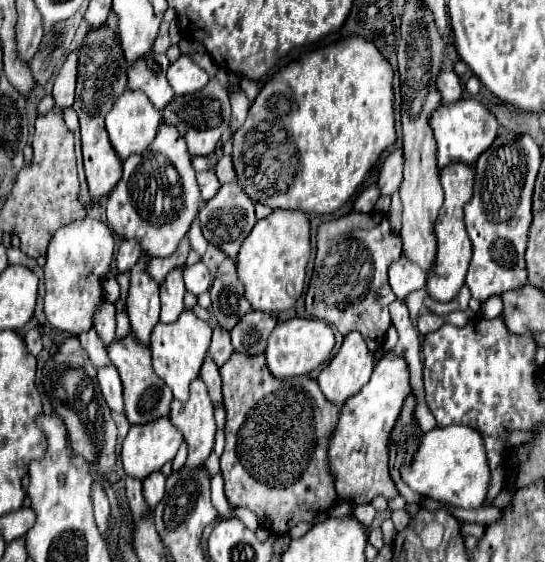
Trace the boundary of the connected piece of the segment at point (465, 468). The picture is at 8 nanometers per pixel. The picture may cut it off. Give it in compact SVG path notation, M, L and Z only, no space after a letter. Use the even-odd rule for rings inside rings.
M435 427L423 433L411 467L403 467L403 479L419 495L427 495L463 509L481 507L491 479L481 435L471 427Z

